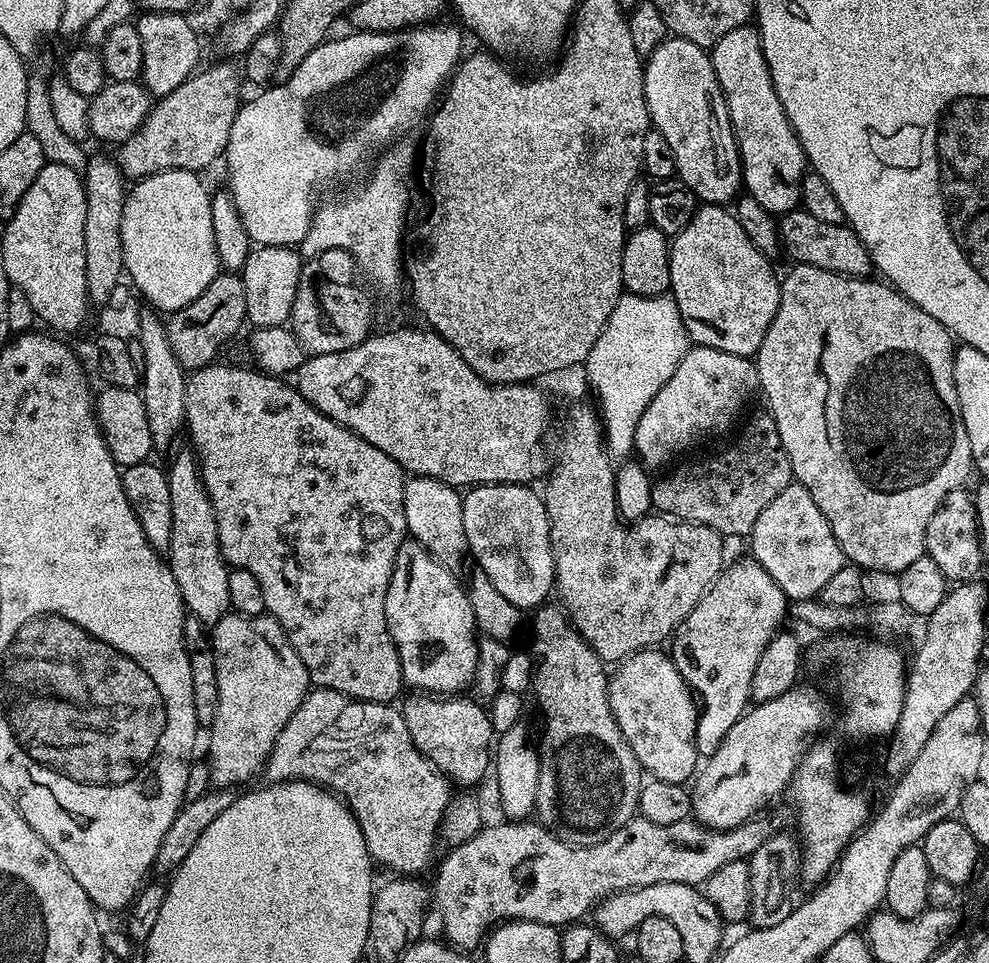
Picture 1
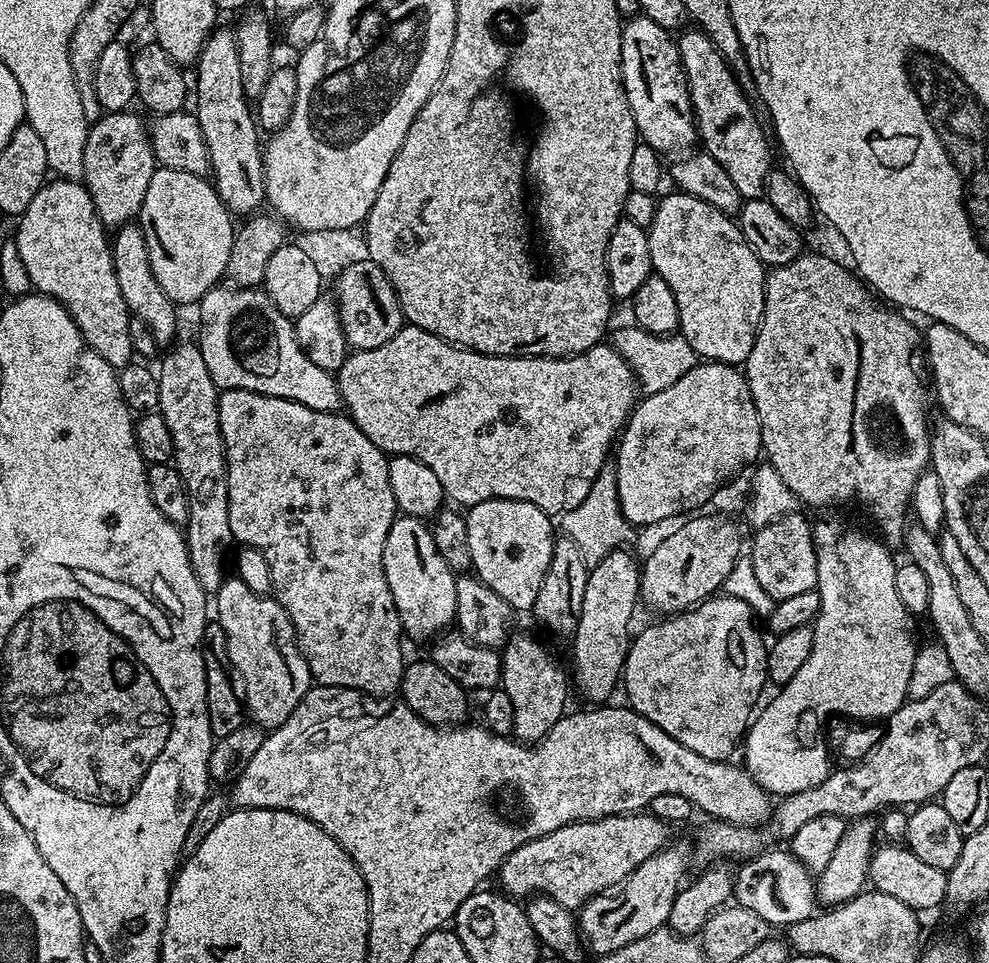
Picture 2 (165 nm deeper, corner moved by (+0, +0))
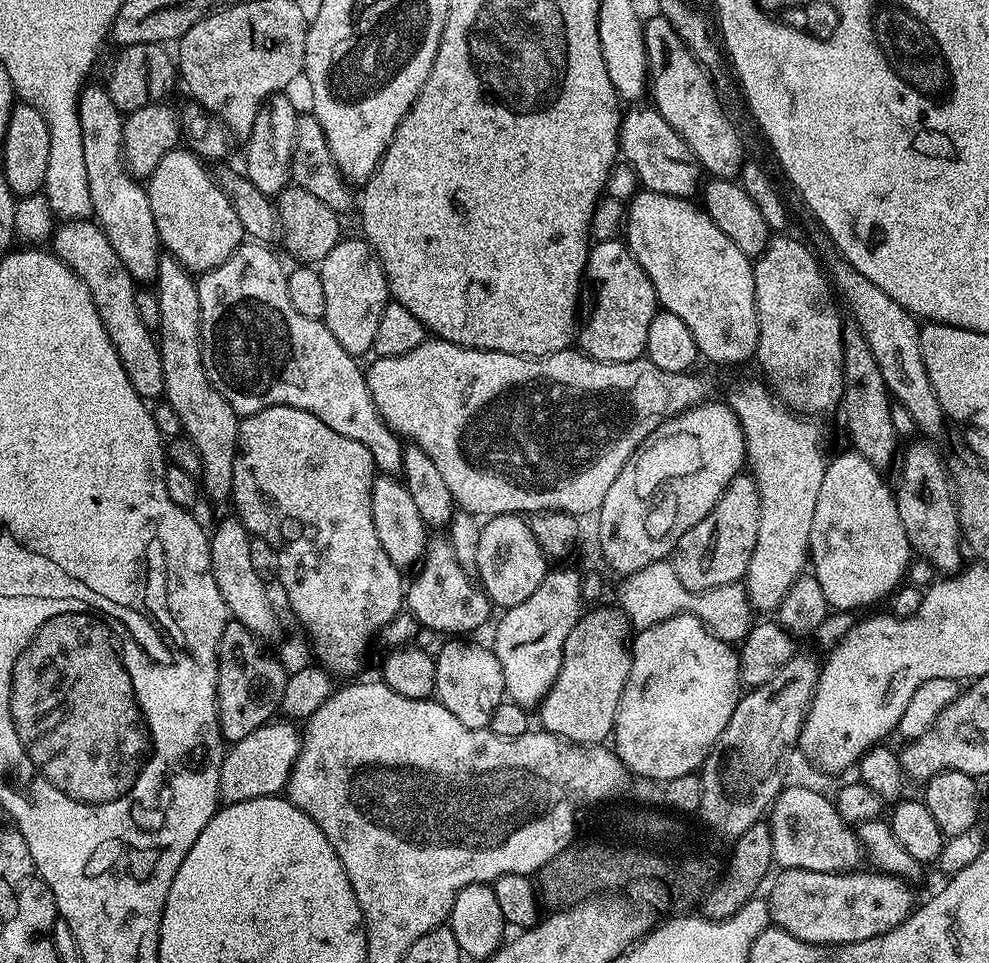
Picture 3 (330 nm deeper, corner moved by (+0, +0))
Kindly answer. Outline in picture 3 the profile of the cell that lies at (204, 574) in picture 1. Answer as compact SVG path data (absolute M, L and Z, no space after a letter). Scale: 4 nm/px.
M161 255L158 262L158 274L154 281L161 324L158 331L162 372L164 374L163 399L182 418L184 436L198 446L202 454L202 492L212 500L227 501L232 495L234 462L236 461L236 430L238 414L214 390L202 362L200 349L200 307L198 306L197 277L174 259L173 256Z

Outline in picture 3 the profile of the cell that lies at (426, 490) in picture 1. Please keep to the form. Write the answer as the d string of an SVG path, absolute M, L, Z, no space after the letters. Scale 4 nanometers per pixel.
M245 242L234 250L234 254L229 260L222 262L222 266L203 273L197 279L196 289L198 290L198 306L200 307L200 349L202 350L202 362L206 370L206 378L210 378L214 390L218 390L218 394L222 394L222 398L226 398L228 405L241 417L254 414L258 410L266 410L270 406L290 406L298 410L306 410L317 416L322 422L326 422L326 426L330 426L330 430L343 434L346 438L354 438L354 442L362 442L362 446L366 446L366 450L370 450L377 469L381 473L399 473L405 447L402 445L401 437L397 436L378 414L368 389L365 369L356 365L359 364L357 357L346 354L346 350L342 350L342 346L338 346L338 338L334 338L334 334L330 334L330 330L324 324L323 319L306 318L306 314L298 314L298 310L294 310L294 305L290 303L288 297L288 272L276 261L276 256L272 251L271 247L259 242Z

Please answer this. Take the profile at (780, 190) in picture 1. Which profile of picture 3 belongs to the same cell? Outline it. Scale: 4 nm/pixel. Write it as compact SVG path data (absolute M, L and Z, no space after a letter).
M653 14L643 21L644 45L648 54L650 96L653 96L656 111L666 118L670 126L684 139L686 146L694 150L694 161L709 177L721 180L736 180L740 168L746 162L744 144L740 132L732 125L730 117L720 105L721 93L713 77L704 71L694 54L684 45L682 38L670 26L665 16Z

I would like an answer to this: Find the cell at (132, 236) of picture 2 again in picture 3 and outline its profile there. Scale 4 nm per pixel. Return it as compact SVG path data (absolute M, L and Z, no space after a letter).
M85 83L78 102L78 122L82 126L82 158L86 161L86 182L90 182L90 202L95 223L106 234L114 254L122 258L122 266L137 282L155 281L162 245L158 226L154 226L154 210L150 210L147 187L128 170L124 163L125 117L114 106L103 83Z

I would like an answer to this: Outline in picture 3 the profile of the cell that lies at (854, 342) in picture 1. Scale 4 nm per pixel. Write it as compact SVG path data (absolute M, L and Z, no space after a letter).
M773 235L766 250L761 256L755 257L752 265L754 298L760 327L754 360L755 363L760 363L761 370L768 375L767 383L771 391L793 412L828 412L841 403L844 393L842 313L836 309L837 297L829 277L822 271L817 253L807 243L804 245L802 241L788 235Z

